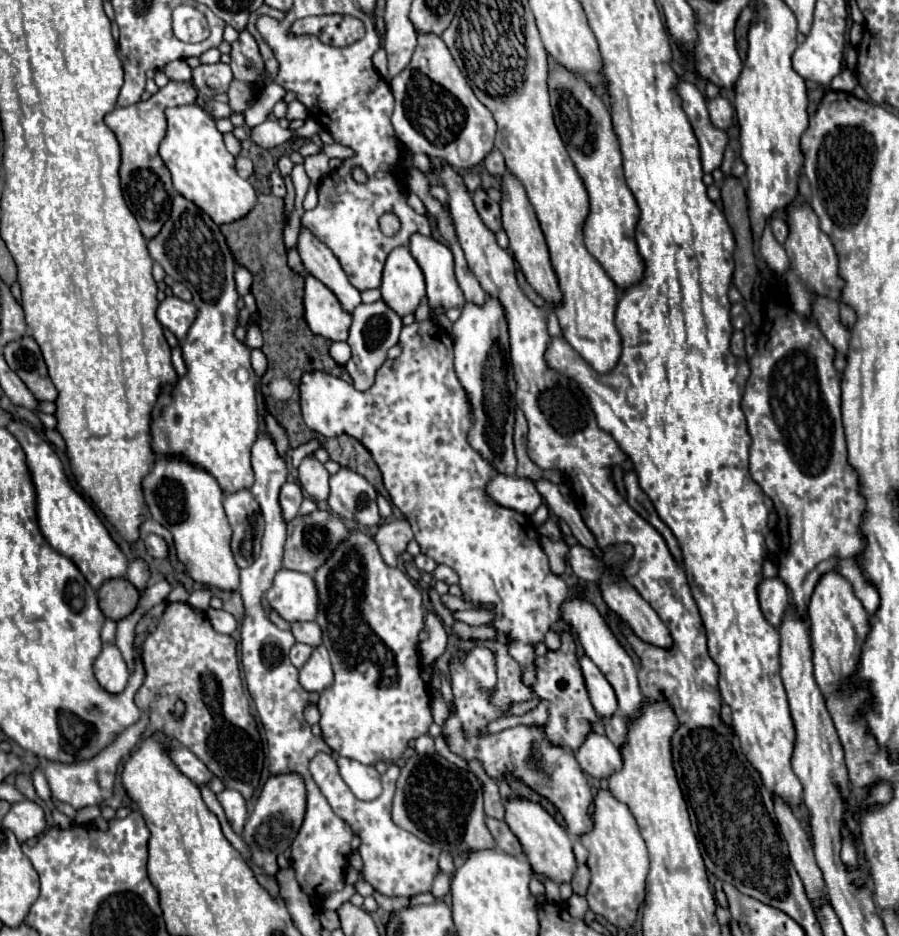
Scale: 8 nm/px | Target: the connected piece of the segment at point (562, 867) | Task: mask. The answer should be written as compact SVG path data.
M508 799L506 803L506 823L512 829L512 833L518 837L524 855L536 875L548 877L554 883L570 883L576 873L576 859L572 853L572 841L568 833L554 821L552 815L546 813L538 803L526 801L526 799Z

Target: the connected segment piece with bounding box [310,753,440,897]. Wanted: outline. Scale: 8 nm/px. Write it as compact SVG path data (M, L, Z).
M318 753L310 761L310 773L314 781L318 783L320 791L324 793L324 797L328 799L334 813L342 817L356 835L360 835L362 845L358 851L364 861L364 877L376 891L388 897L414 897L418 893L432 889L434 873L438 873L438 857L440 857L438 847L432 847L430 843L422 843L416 835L410 835L408 831L398 827L390 817L392 797L394 797L396 781L400 775L400 769L394 763L390 763L388 771L382 775L384 791L374 801L358 801L354 797L354 793L342 781L338 773L338 765L332 759L332 755Z

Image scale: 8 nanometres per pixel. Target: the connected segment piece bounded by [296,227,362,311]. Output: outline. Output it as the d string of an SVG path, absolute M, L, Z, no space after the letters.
M306 227L300 229L296 251L310 275L320 279L326 287L330 287L330 291L334 291L334 295L340 299L346 311L354 311L354 307L362 303L360 291L348 283L346 273L342 271L334 253Z

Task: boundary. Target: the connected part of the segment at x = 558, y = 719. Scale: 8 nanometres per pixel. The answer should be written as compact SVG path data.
M572 633L562 635L562 647L558 651L548 651L546 657L536 657L536 667L538 667L536 697L540 701L550 701L550 719L544 725L546 739L556 745L572 747L576 751L582 739L590 733L590 723L598 721L598 715L590 703L582 671L578 667L576 643Z

